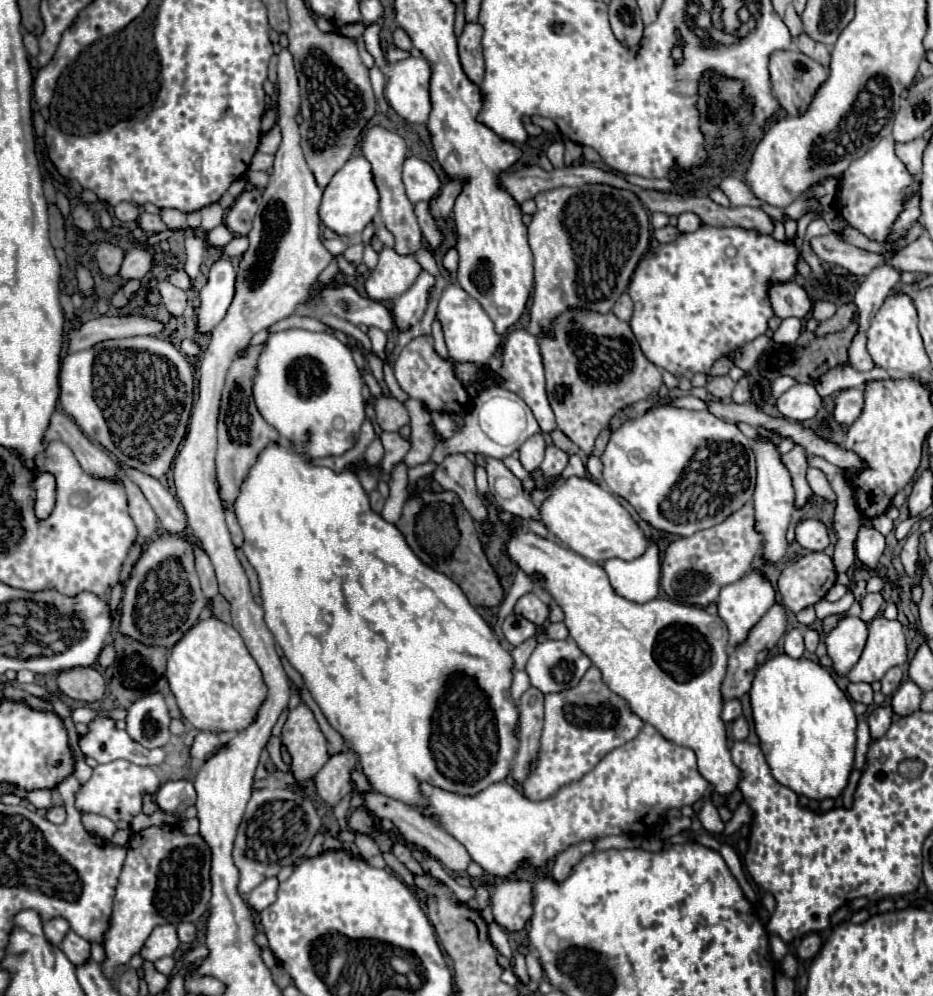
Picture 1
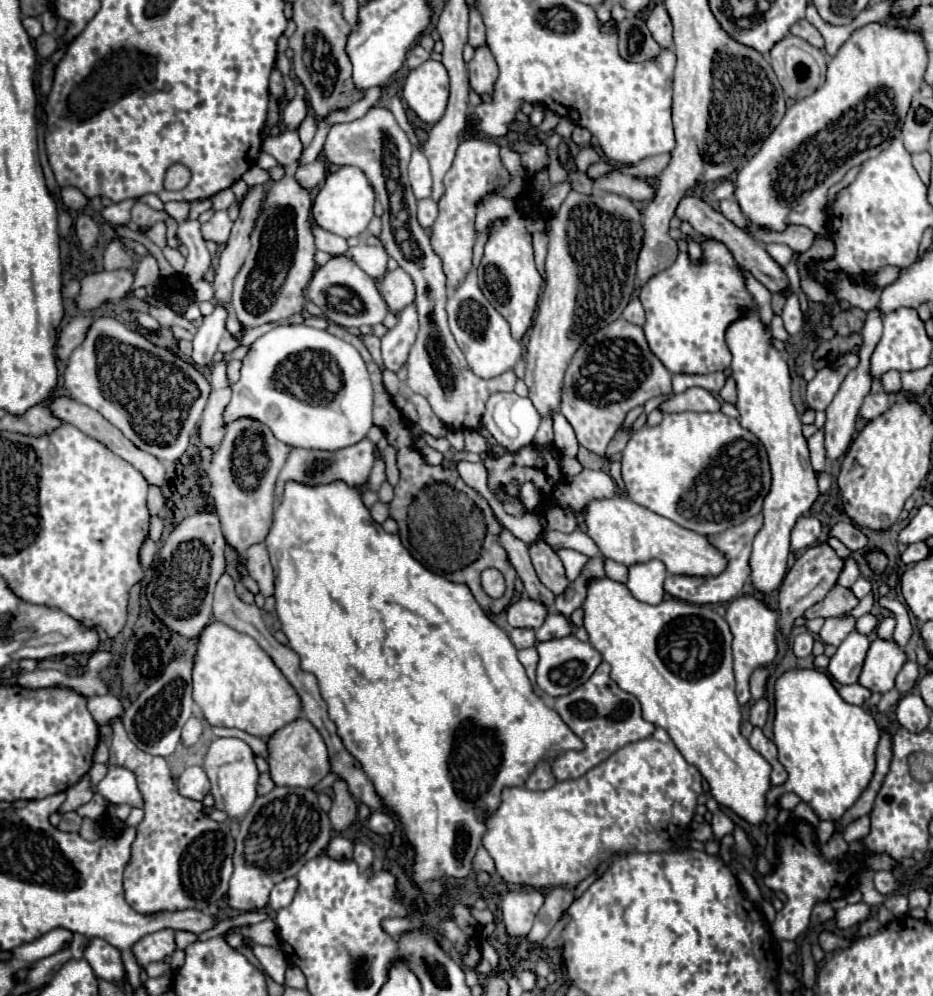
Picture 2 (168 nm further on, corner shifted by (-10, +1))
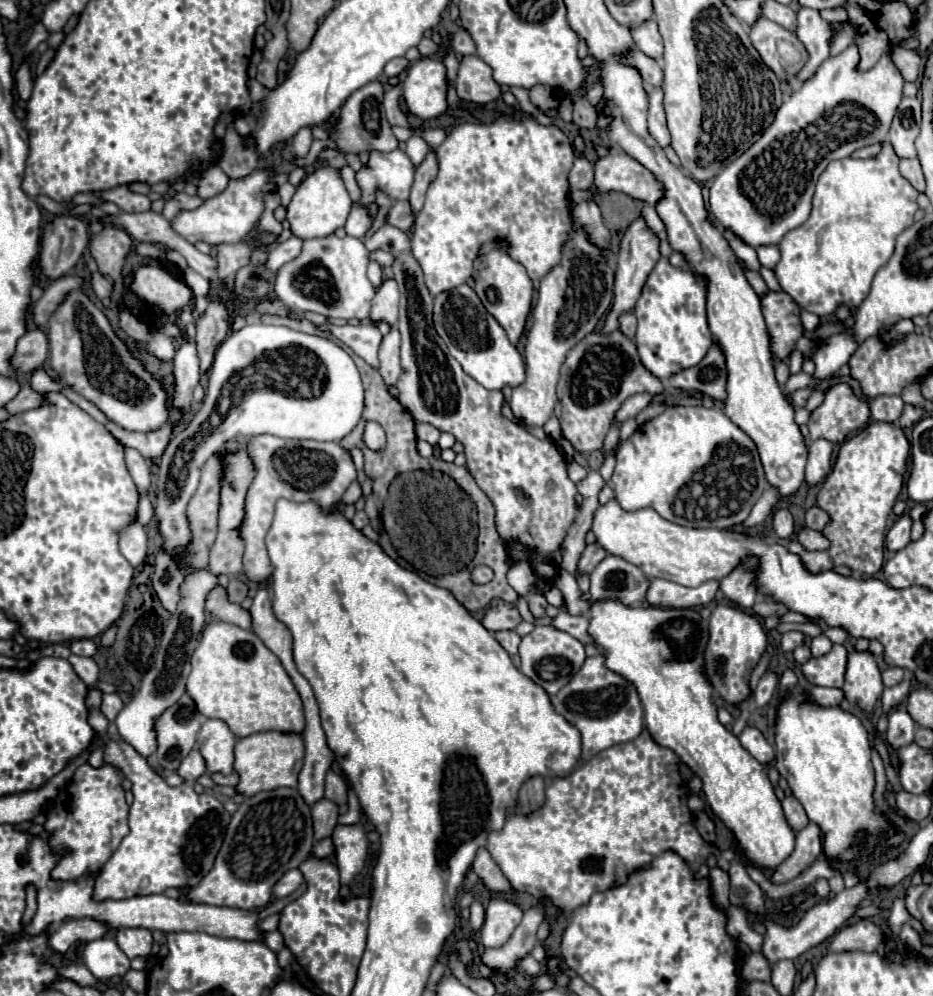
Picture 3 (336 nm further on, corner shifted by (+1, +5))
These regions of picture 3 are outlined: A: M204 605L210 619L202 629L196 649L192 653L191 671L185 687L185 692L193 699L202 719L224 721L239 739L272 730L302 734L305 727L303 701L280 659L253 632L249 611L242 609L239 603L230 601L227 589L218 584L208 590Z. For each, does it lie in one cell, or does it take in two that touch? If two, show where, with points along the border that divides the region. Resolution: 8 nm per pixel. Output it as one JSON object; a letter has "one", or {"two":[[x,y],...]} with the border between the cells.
{"A":{"two":[[210,619],[222,620],[252,631]]}}

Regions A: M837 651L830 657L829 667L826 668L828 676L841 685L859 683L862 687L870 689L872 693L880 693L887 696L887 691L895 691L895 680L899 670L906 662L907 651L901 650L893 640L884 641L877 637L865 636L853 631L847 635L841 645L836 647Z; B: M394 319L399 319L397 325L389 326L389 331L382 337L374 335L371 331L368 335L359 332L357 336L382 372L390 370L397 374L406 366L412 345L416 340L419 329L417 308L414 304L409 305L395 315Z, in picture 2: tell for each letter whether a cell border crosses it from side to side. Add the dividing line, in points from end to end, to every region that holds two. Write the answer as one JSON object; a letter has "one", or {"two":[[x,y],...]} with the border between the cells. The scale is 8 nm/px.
{"A":{"two":[[871,639],[858,675],[858,681]]},"B":{"two":[[380,337],[379,348],[386,369]]}}

